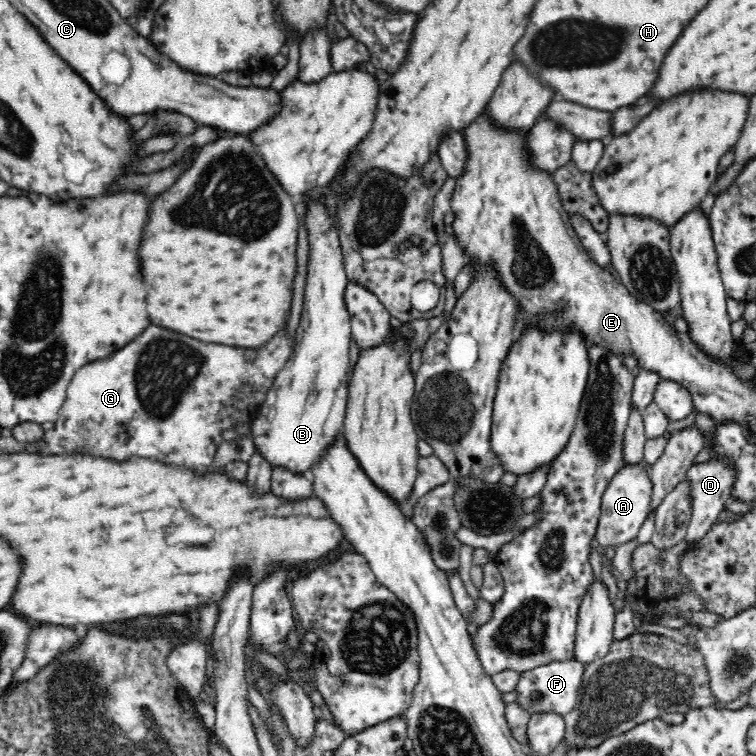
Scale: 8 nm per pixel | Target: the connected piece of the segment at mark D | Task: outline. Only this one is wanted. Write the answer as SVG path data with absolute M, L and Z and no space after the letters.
M710 458L705 463L695 463L686 473L690 485L691 521L687 526L685 541L692 543L700 539L714 524L718 514L724 509L724 502L731 496L731 490L735 481L735 468L725 458Z

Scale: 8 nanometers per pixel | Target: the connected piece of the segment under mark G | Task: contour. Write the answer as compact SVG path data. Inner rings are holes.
M148 326L128 346L77 370L58 420L46 427L38 444L26 445L25 452L77 453L116 462L136 456L204 474L224 440L222 432L233 429L234 424L251 424L291 354L286 326L254 350L204 344Z

